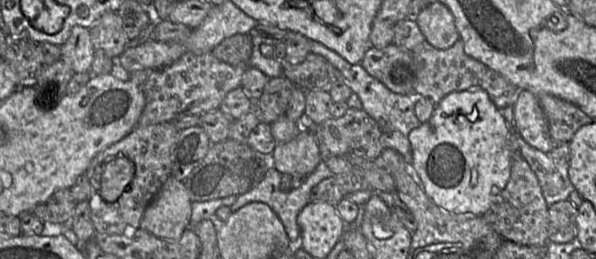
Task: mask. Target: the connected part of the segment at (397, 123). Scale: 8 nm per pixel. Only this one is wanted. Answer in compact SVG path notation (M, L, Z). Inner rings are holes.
M309 40L310 51L326 58L341 73L345 83L353 93L357 94L362 102L362 109L373 118L381 132L381 143L384 149L391 148L398 151L406 161L407 172L413 177L419 186L423 186L422 181L412 166L412 148L408 139L409 133L418 128L422 123L415 114L415 94L398 94L392 92L383 83L372 77L361 65L351 64L335 51L327 48L323 44Z

